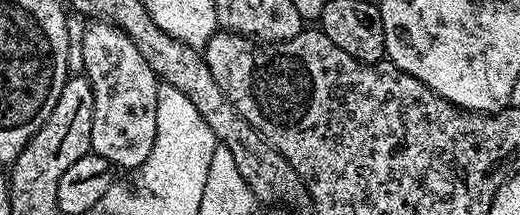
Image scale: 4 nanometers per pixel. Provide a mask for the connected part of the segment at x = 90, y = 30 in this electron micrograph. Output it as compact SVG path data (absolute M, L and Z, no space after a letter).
M88 22L83 29L81 52L84 58L81 71L93 89L91 151L119 169L140 167L145 157L149 157L157 137L159 76L149 61L141 57L137 45L133 45L127 34L112 23Z

